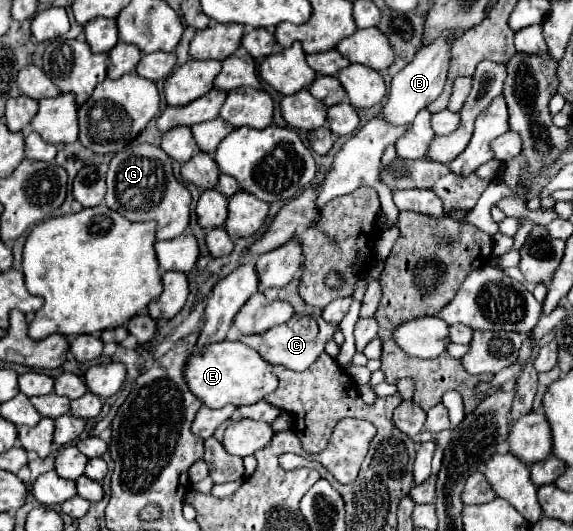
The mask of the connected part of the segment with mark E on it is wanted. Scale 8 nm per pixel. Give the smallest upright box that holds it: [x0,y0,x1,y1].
[185,340,279,408]

